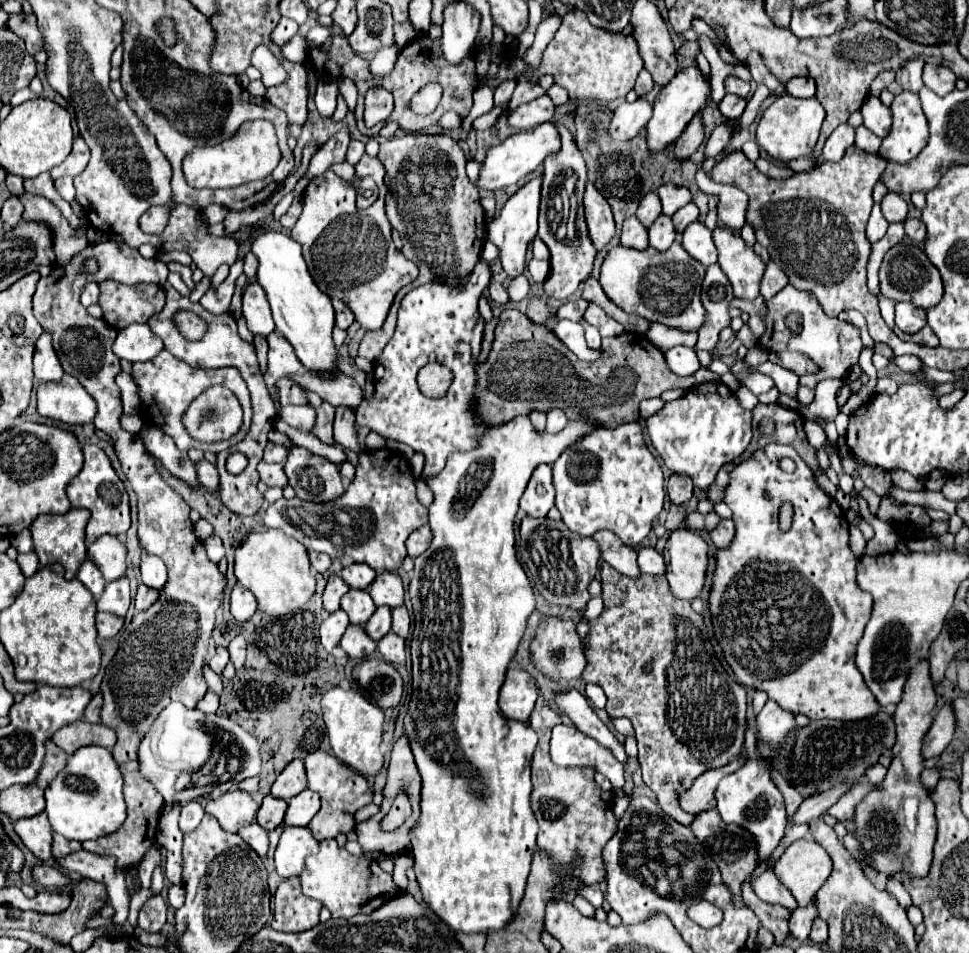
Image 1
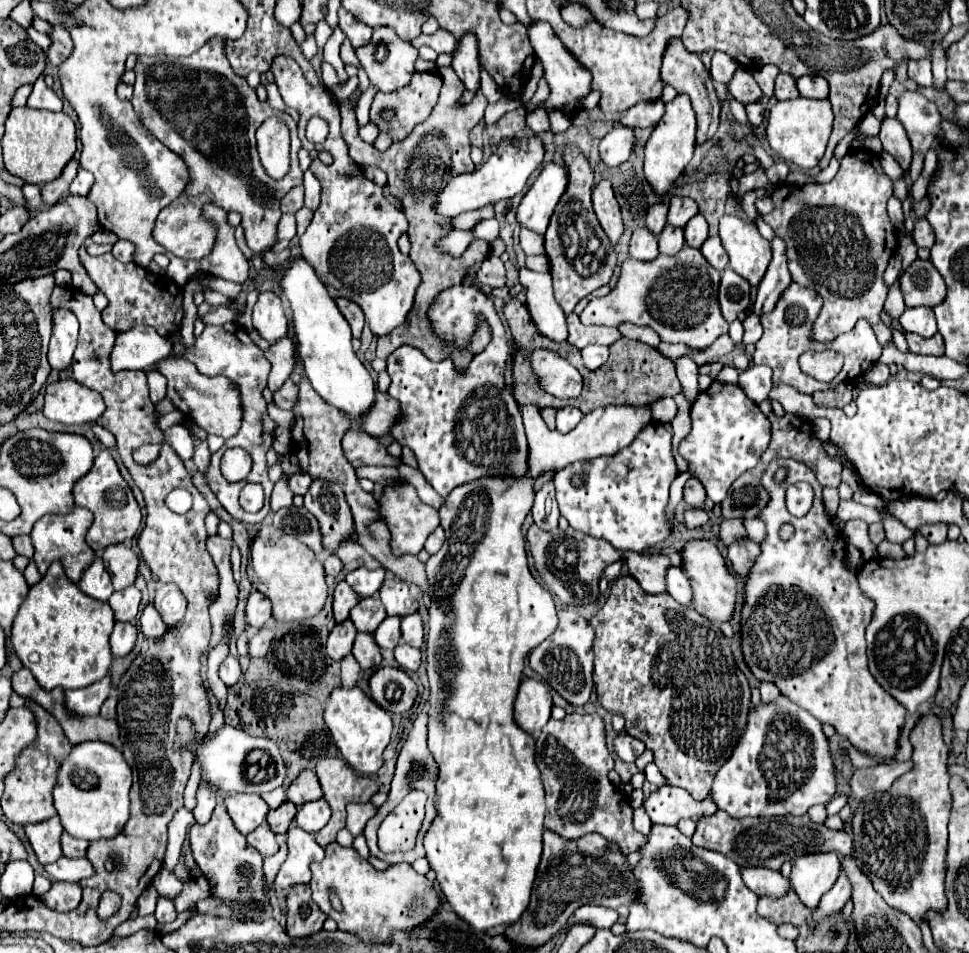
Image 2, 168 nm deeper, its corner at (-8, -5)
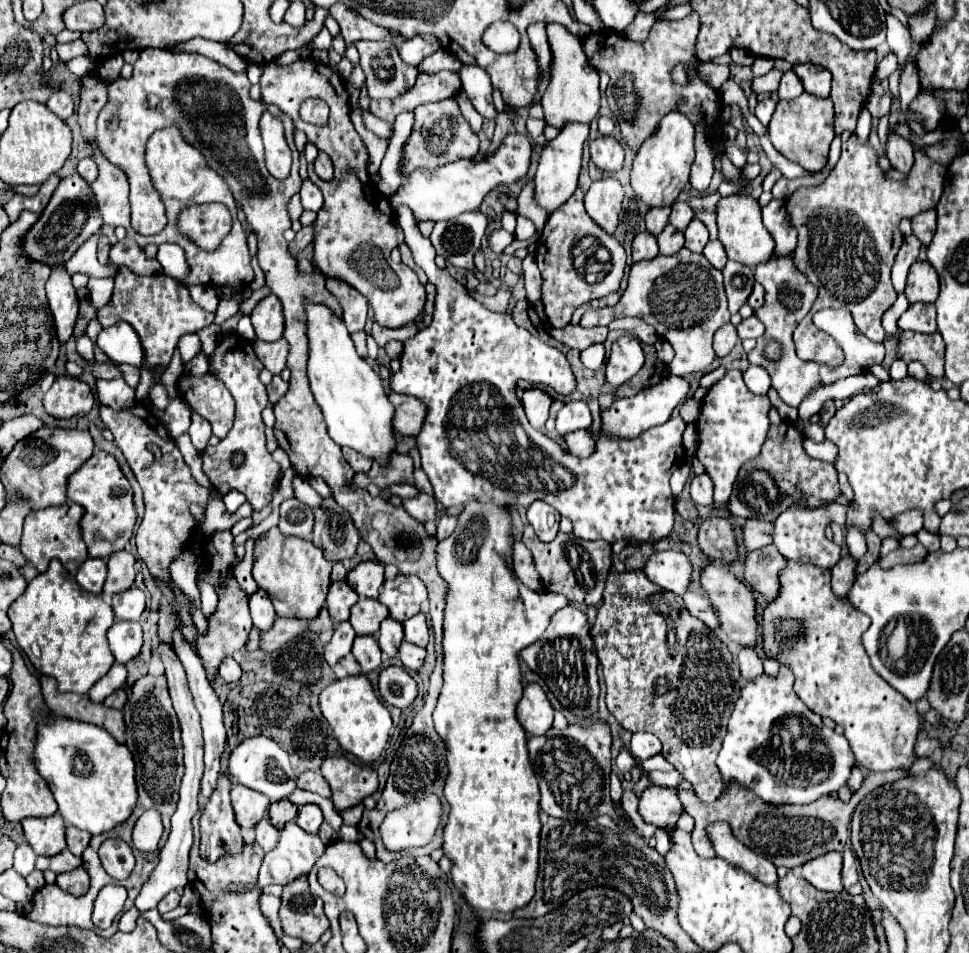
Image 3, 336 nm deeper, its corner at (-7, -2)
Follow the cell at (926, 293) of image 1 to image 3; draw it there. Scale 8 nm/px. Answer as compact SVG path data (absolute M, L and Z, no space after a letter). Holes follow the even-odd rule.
M915 261L909 269L905 295L909 303L935 303L939 297L939 275L927 261Z

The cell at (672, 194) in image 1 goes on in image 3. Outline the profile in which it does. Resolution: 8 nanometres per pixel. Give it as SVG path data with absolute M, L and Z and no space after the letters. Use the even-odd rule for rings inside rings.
M677 201L677 203L671 205L671 217L669 217L669 223L671 223L673 227L677 227L679 231L685 231L685 227L691 223L693 217L695 217L695 213L693 213L693 209L691 209L687 203Z

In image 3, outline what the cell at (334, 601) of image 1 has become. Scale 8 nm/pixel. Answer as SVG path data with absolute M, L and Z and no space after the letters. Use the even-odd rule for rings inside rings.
M345 581L331 583L329 595L327 595L327 609L329 609L331 619L333 621L347 621L349 609L357 599L359 599L359 595L355 591L351 591L351 587L347 587Z

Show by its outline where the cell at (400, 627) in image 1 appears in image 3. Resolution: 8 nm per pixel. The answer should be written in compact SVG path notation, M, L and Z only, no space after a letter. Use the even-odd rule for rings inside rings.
M423 613L413 615L411 619L403 621L403 629L405 629L405 639L409 643L415 643L419 647L425 647L429 641L429 627L427 627L427 619Z

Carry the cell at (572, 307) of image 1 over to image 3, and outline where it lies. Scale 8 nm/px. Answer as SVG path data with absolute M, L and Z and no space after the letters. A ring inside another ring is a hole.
M683 247L679 253L675 253L671 257L657 255L651 261L637 261L637 263L633 263L631 265L631 277L627 281L627 289L623 291L623 295L617 301L617 305L587 311L581 317L581 327L607 325L609 321L613 321L617 317L639 317L639 319L645 319L645 323L649 323L651 327L655 327L659 337L667 339L673 345L673 349L675 349L675 357L669 363L671 373L685 377L685 375L703 371L705 367L711 365L711 361L715 357L713 347L711 347L713 345L713 333L719 327L723 327L725 323L729 323L731 313L727 311L727 299L725 299L725 291L723 291L723 275L721 275L721 271L711 267L711 263L705 259L705 255L693 253L693 251Z

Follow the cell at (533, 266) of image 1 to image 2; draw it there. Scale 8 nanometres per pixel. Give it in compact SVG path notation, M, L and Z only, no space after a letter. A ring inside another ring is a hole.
M536 254L536 256L526 256L526 266L530 270L536 270L536 272L548 272L548 258L542 256L542 254Z

